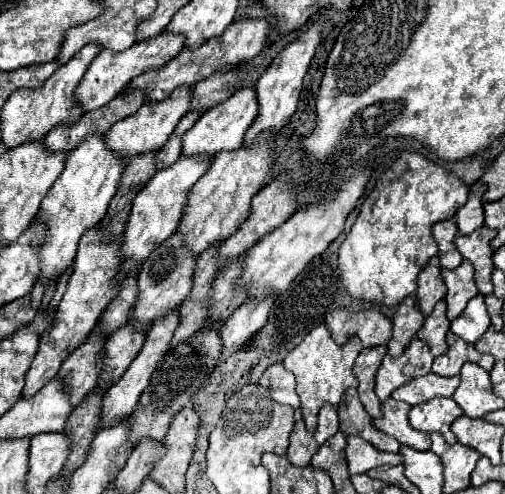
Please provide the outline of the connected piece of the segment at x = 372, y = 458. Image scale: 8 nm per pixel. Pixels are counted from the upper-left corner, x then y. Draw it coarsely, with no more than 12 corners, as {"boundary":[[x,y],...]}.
{"boundary":[[347,436],[349,474],[403,464],[401,454],[381,452],[359,436]]}

